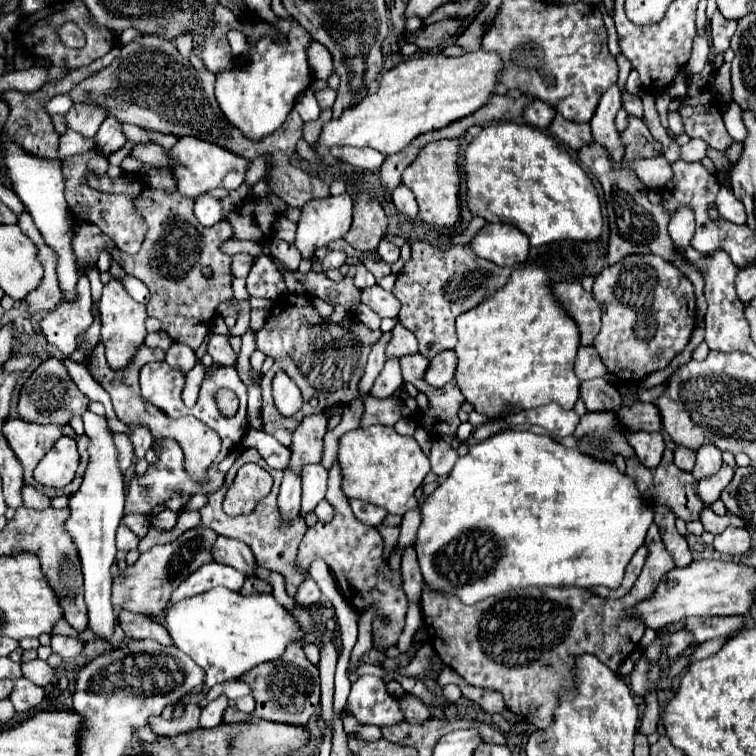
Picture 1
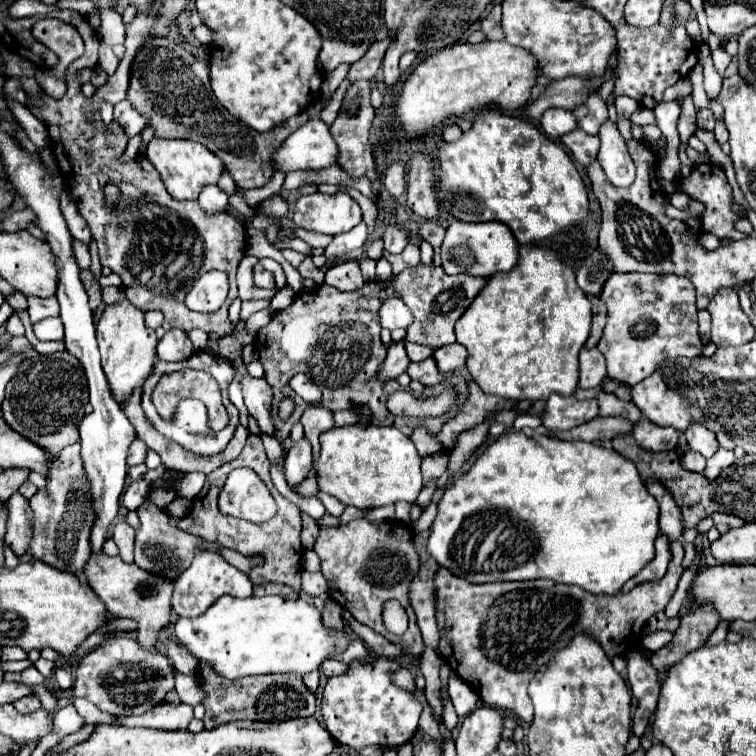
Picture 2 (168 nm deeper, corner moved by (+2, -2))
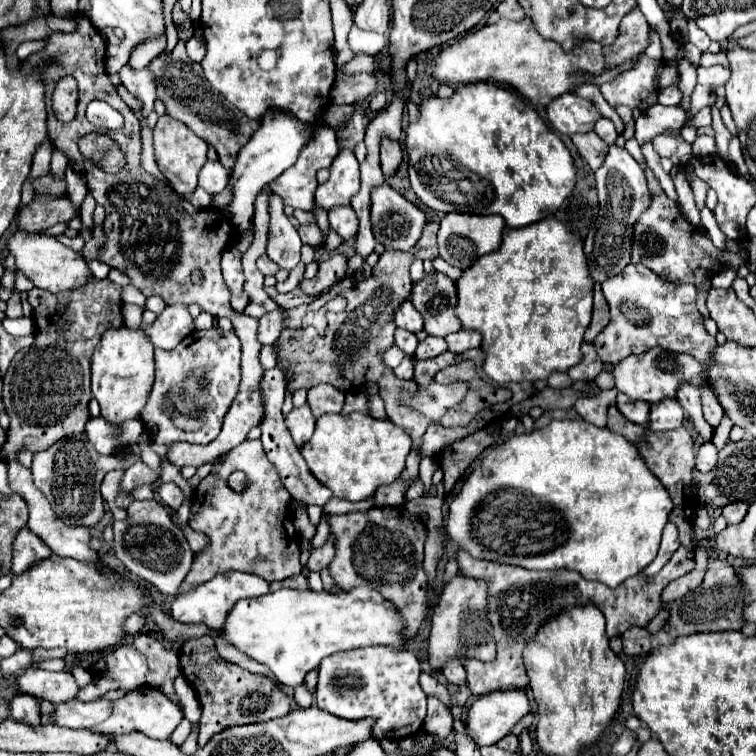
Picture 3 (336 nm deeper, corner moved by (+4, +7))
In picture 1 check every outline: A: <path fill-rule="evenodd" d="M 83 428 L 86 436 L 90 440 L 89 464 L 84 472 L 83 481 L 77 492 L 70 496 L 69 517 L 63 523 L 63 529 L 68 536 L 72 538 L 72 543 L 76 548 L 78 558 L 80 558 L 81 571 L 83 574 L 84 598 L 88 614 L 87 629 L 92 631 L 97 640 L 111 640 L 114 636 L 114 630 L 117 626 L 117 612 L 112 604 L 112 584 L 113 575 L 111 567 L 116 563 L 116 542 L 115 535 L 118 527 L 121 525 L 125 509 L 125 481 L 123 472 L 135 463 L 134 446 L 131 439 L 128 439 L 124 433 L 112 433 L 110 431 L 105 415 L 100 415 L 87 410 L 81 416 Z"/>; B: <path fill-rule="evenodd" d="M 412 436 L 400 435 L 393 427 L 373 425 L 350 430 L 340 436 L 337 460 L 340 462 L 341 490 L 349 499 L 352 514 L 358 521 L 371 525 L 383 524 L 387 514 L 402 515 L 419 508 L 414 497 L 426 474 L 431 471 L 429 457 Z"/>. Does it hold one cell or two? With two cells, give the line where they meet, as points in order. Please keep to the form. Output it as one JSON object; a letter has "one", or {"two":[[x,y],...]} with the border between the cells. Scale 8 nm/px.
{"A":{"two":[[113,434],[111,439],[116,449],[116,462],[123,471]]},"B":{"two":[[349,500],[355,498],[367,501],[380,506],[387,513]]}}

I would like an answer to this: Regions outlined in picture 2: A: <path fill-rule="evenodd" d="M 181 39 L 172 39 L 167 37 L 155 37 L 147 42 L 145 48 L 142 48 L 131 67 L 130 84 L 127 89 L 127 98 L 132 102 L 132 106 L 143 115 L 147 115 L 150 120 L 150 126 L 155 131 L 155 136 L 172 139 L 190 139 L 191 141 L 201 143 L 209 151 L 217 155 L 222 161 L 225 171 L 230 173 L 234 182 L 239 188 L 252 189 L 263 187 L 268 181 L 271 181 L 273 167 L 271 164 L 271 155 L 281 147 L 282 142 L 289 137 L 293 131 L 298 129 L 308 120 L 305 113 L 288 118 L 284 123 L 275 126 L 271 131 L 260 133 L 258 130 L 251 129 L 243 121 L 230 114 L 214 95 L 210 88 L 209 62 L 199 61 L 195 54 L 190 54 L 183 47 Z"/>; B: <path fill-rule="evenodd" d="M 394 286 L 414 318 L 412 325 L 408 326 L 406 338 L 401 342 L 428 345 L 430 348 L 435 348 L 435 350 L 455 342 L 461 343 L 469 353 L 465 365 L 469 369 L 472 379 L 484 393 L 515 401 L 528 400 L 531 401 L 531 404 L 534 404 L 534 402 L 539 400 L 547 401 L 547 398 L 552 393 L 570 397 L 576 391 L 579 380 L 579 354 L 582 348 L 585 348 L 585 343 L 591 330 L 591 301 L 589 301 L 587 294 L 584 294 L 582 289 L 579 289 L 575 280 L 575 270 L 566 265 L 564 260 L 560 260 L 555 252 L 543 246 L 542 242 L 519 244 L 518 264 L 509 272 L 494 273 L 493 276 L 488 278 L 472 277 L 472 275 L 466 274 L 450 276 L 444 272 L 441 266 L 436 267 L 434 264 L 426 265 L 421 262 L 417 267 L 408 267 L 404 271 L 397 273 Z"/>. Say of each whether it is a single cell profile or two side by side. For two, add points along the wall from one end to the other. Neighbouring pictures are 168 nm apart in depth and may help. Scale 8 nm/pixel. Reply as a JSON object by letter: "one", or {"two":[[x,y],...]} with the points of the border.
{"A":"one","B":{"two":[[487,278],[483,286],[454,323],[454,333],[457,341]]}}

